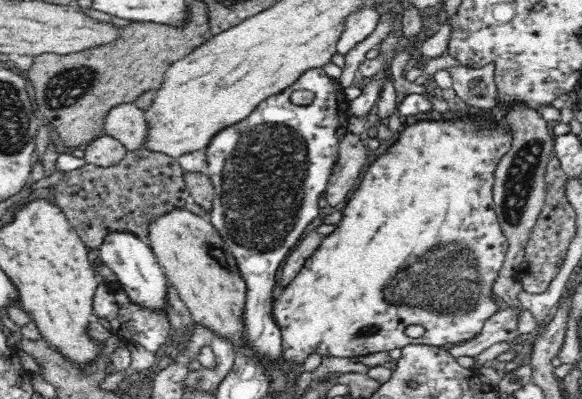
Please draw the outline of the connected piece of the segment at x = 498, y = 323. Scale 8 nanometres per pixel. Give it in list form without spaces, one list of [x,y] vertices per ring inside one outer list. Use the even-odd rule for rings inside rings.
[[[507,307],[505,310],[489,316],[483,324],[481,332],[468,340],[461,346],[450,346],[447,348],[448,353],[451,356],[457,358],[457,356],[477,356],[481,354],[483,350],[506,340],[513,340],[517,338],[517,317],[515,317],[515,311],[513,308]]]

